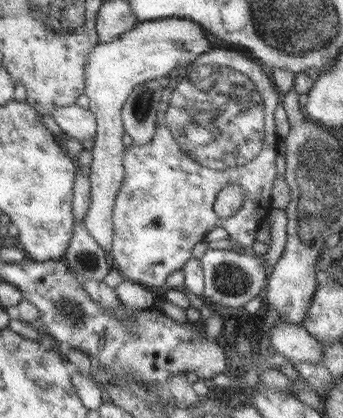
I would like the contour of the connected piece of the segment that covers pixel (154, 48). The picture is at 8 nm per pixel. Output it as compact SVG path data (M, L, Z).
M170 17L158 20L138 21L132 30L124 32L112 42L98 43L90 49L86 58L85 94L89 98L89 109L97 116L97 131L94 138L93 161L91 163L91 202L83 218L86 230L107 252L112 262L113 247L113 210L120 185L125 173L125 155L122 136L126 134L122 107L133 88L150 80L167 77L174 68L188 68L202 54L214 46L208 40L198 23L186 18Z

